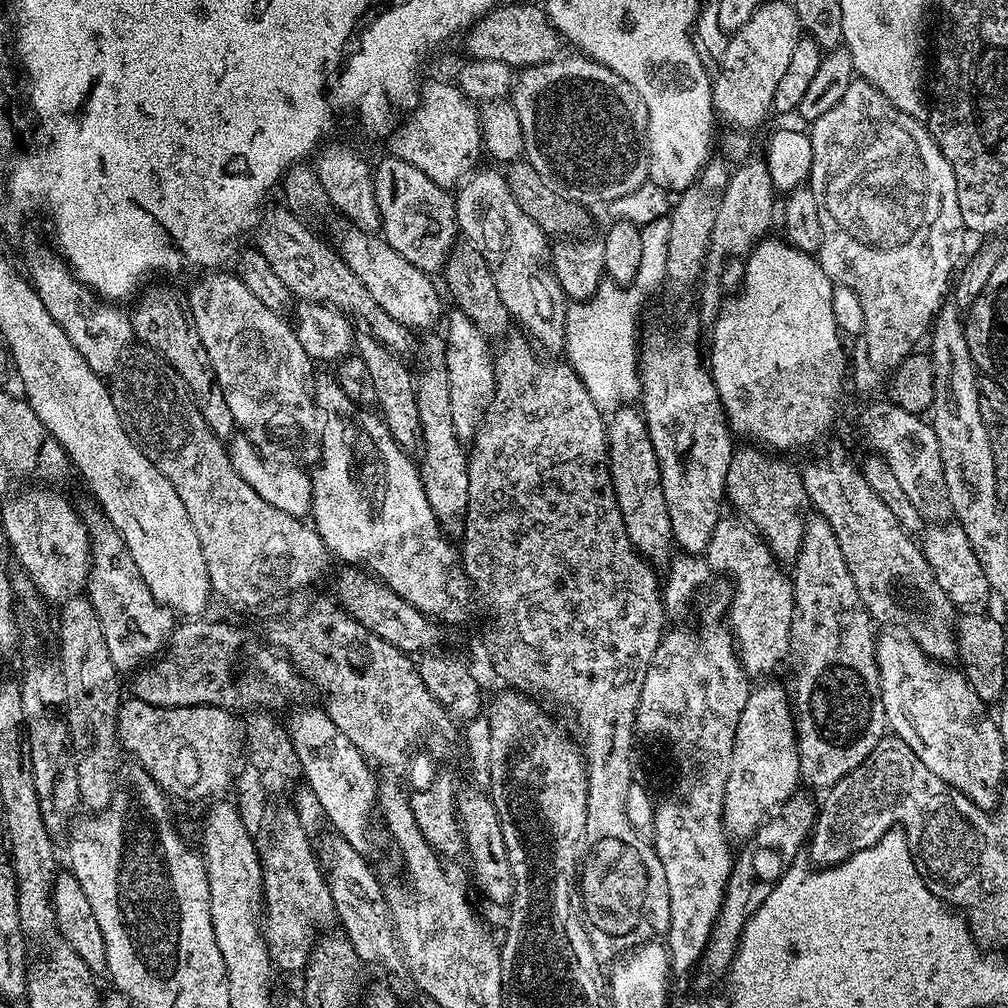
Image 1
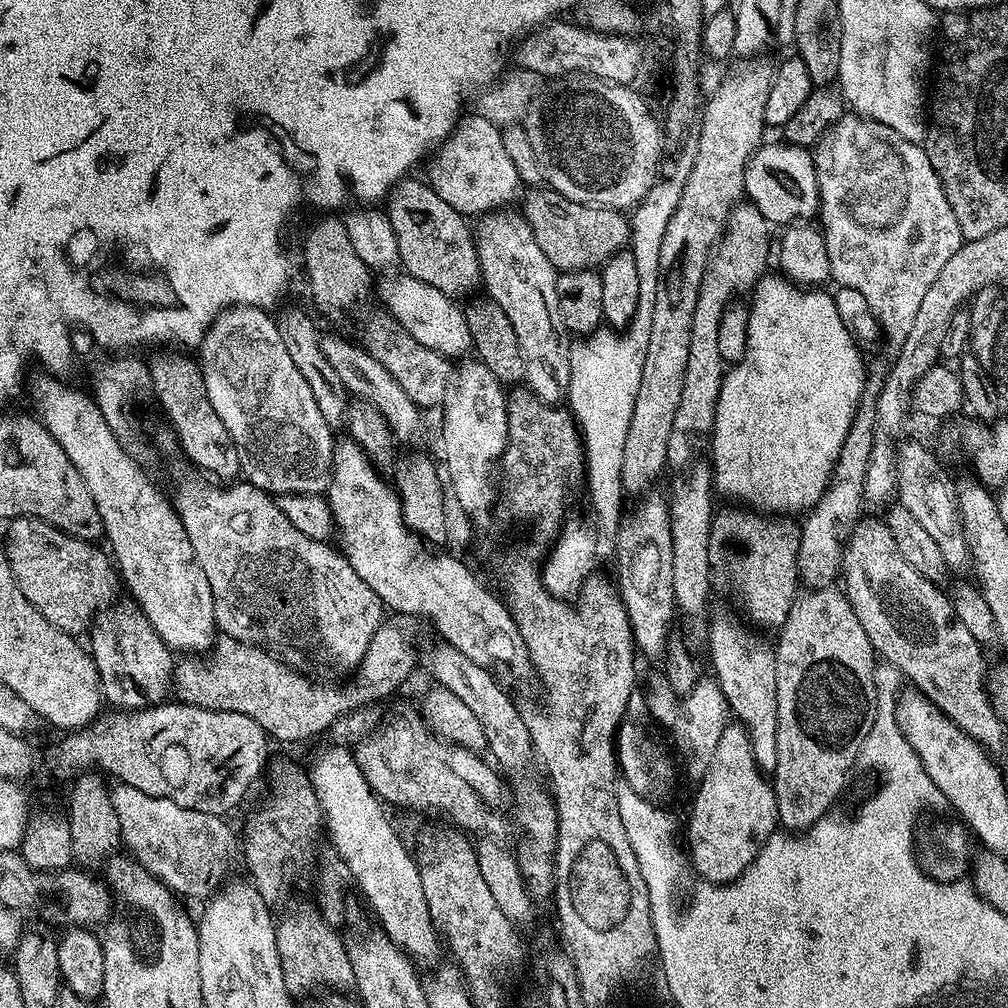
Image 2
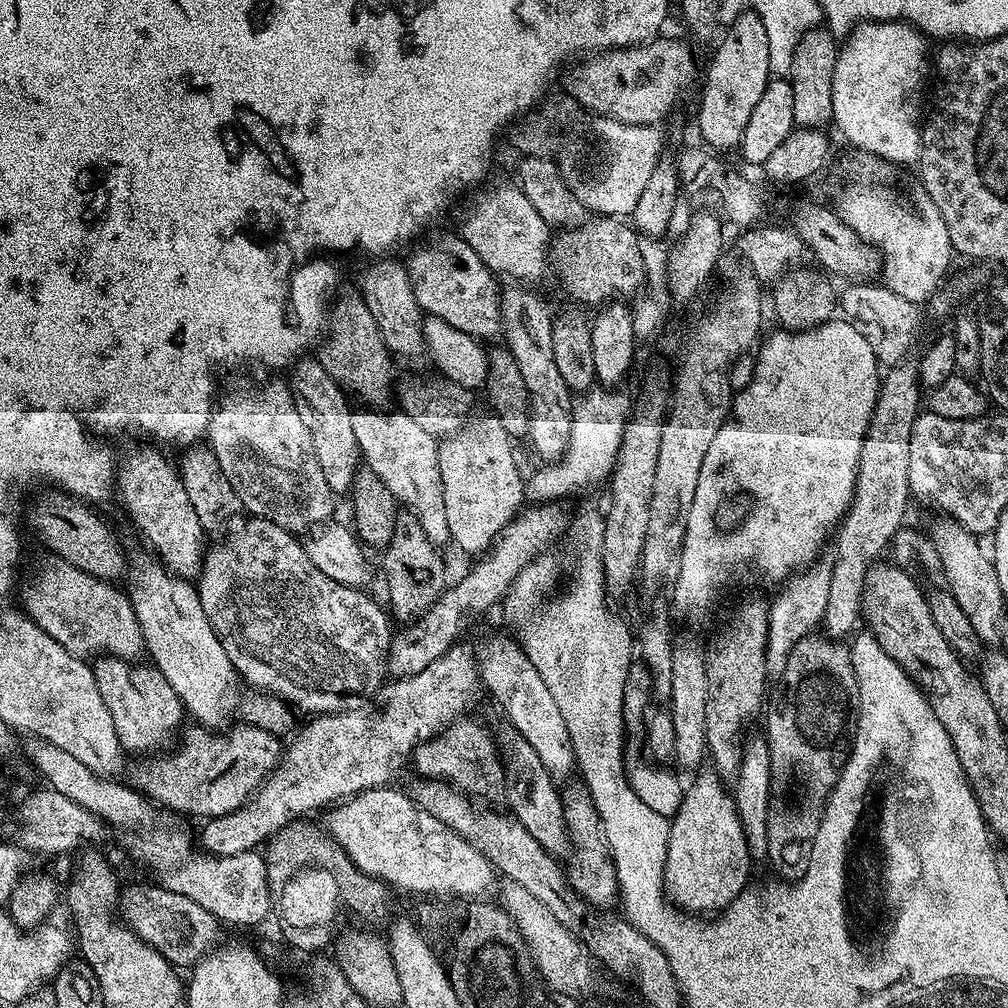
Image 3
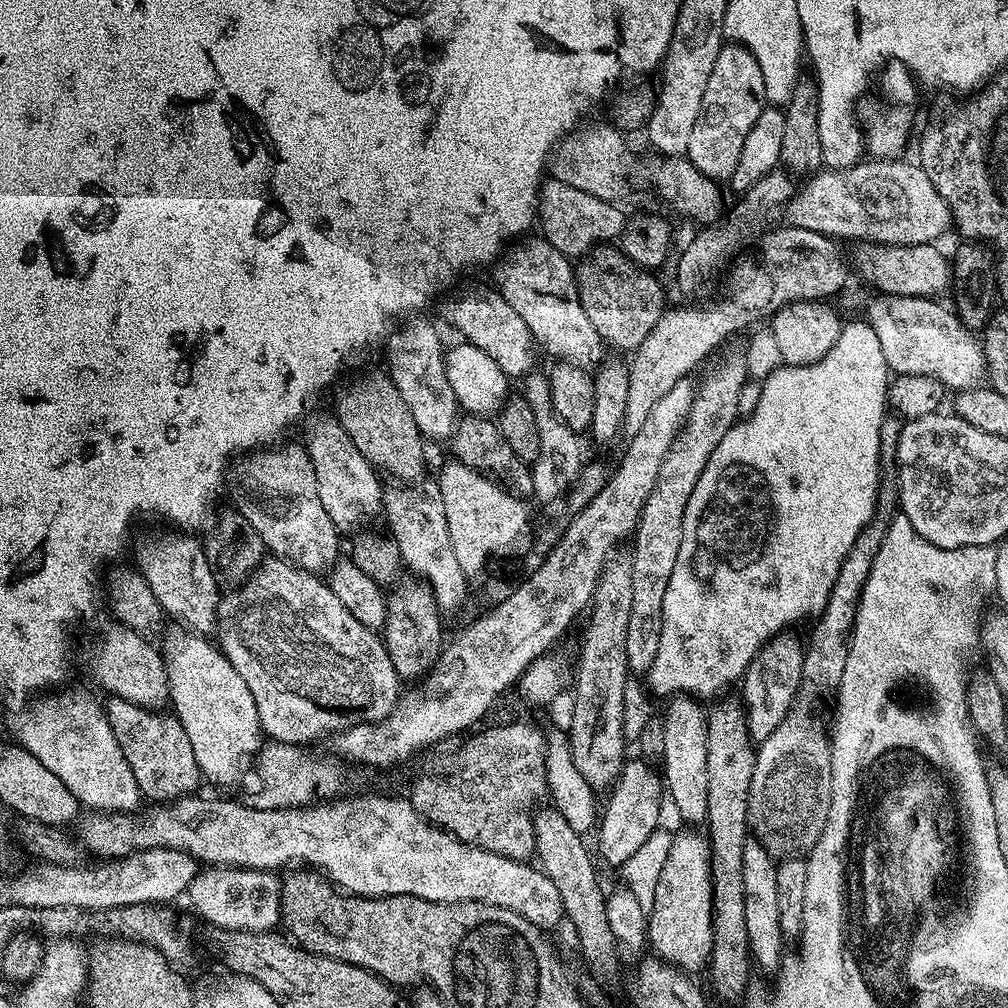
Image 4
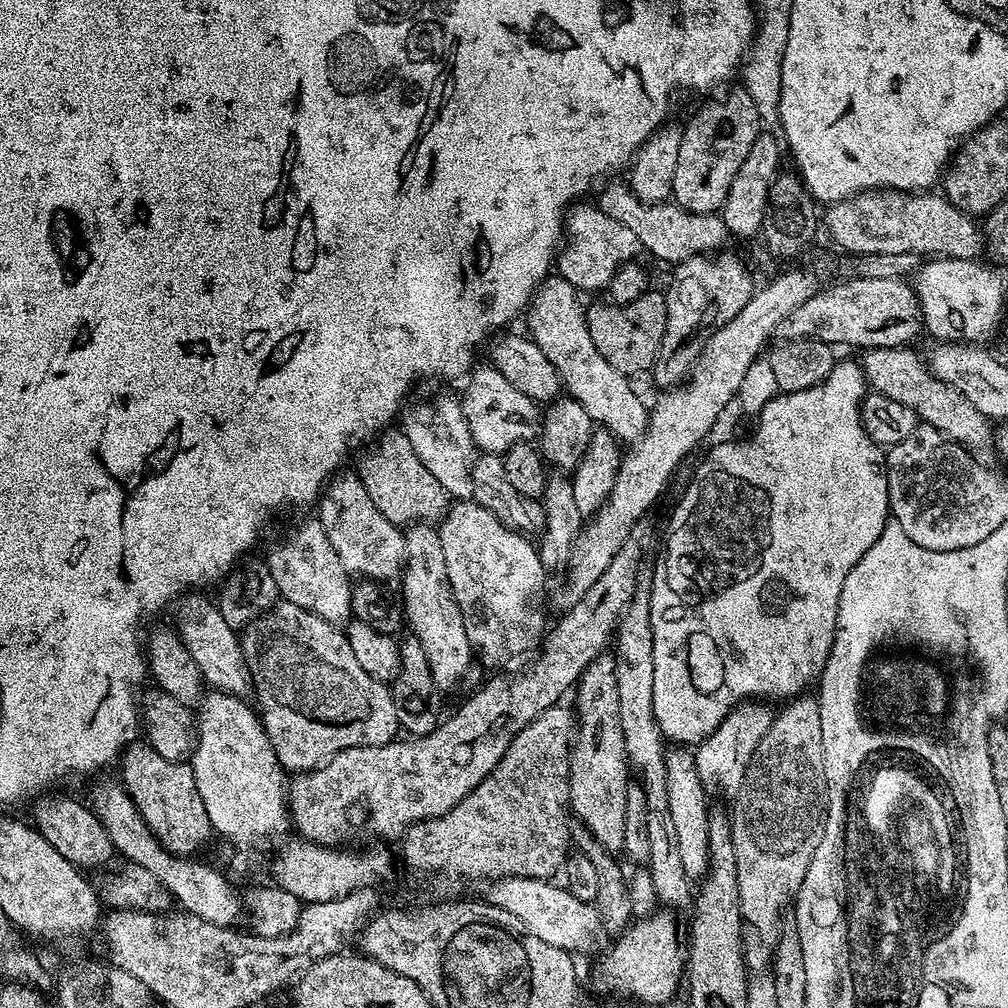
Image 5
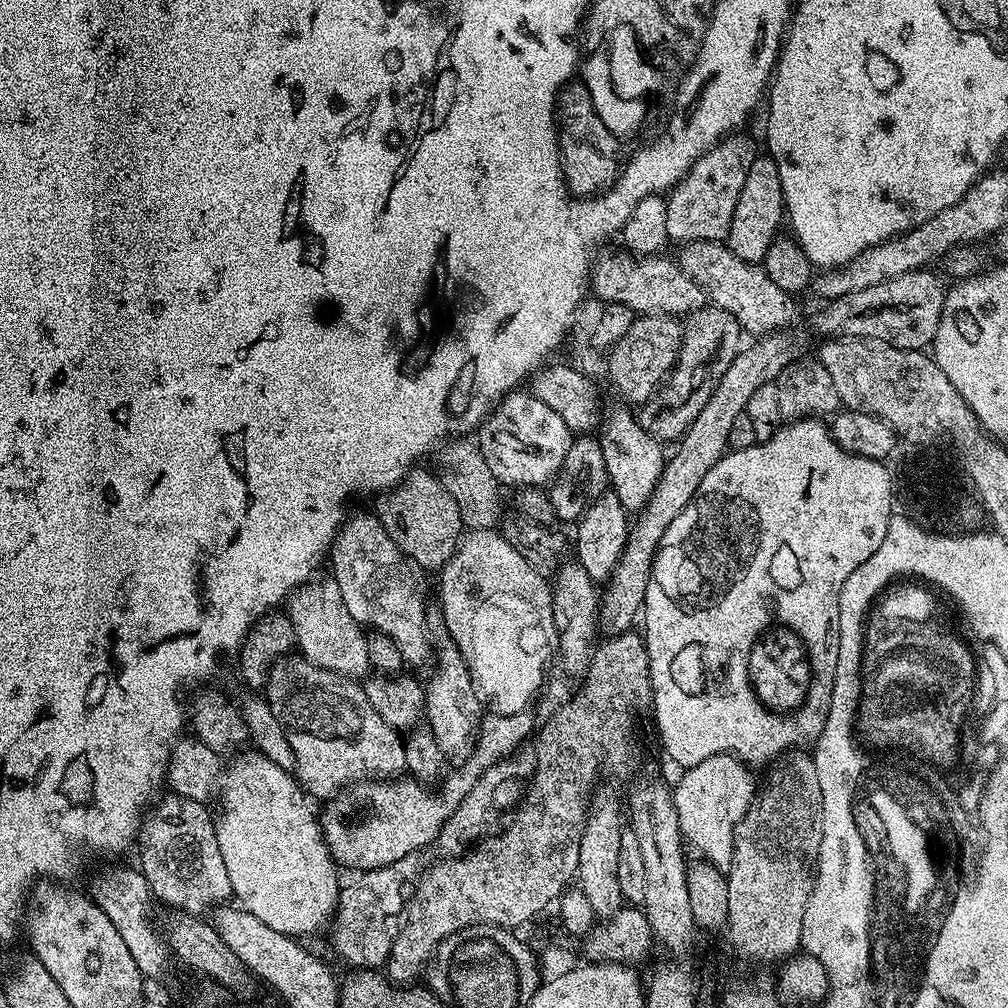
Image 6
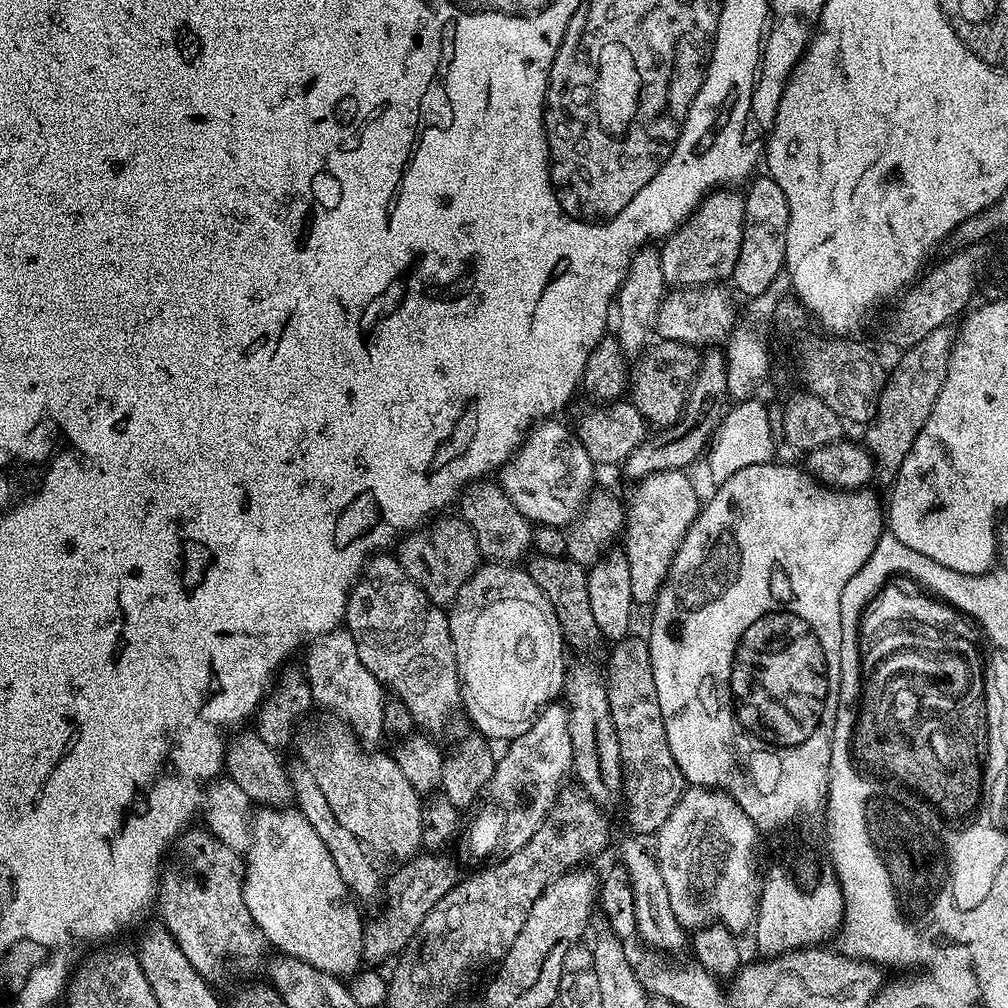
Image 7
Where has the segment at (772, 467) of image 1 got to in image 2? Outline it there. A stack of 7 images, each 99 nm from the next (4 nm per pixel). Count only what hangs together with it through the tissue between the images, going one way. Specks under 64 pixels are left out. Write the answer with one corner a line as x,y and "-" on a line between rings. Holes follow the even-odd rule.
728,506
715,513
710,530
710,566
717,585
724,585
734,599
744,607
744,612
756,624
764,628
779,629
786,622
792,604
798,595
798,550
800,549
801,525
795,519
783,515
761,514
755,510
745,510
740,506

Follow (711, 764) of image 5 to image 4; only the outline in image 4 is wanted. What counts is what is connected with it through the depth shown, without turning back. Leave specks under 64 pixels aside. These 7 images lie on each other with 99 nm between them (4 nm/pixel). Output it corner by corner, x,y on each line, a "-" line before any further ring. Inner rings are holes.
792,634
774,636
762,645
760,653
750,662
742,677
742,712
746,717
746,731
756,742
766,739
783,722
802,686
805,645
798,637
788,635

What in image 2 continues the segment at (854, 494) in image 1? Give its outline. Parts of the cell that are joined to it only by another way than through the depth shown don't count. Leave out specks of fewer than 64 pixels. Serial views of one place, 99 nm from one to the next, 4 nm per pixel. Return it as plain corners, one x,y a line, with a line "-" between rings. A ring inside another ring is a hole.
864,518
853,526
844,546
842,591
848,597
850,606
854,606
854,614
858,614
858,622
862,622
862,630
866,630
866,638
870,638
877,657
884,659
885,656
912,683
909,685
914,686
915,691
953,720
970,739
995,754
1004,744
1006,725
999,720
988,697
985,649
974,638
974,634
970,634
970,630
958,626
949,593
944,593
945,589
941,585
922,578
922,574
918,574
918,570
914,570
914,566
902,558
894,543
894,534
890,534
883,519

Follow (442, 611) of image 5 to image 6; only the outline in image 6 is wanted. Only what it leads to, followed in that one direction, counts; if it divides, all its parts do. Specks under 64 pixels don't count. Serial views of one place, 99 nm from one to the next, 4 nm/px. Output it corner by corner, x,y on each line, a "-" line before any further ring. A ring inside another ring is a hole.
453,644
437,647
434,664
434,676
425,685
424,718
438,742
441,755
449,761
463,763
474,752
473,740
477,735
482,719
482,702
474,690
468,667
461,657
461,652

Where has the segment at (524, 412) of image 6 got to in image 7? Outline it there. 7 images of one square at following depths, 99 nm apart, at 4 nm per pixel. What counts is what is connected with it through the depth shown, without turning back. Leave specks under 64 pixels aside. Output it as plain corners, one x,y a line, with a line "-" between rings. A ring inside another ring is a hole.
552,418
539,421
528,434
514,457
514,464
501,469
499,486
509,496
510,502
533,525
567,529
583,513
594,492
592,482
596,465
579,435
-
516,464
516,466
514,466

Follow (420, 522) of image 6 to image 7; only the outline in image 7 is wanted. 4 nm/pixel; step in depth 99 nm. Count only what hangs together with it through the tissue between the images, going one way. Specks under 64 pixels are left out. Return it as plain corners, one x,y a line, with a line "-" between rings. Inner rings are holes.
444,514
407,533
399,541
398,559
410,578
435,604
451,605
462,586
482,563
482,553
471,526
459,515

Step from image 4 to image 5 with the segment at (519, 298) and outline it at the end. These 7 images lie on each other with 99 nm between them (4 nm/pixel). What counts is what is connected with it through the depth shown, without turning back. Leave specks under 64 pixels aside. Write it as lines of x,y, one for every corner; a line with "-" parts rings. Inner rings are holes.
559,274
549,275
540,283
526,309
527,331
542,354
554,362
567,395
582,402
586,414
590,414
592,421
602,426
603,431
631,446
648,429
649,405
636,397
633,381
614,370
614,366
598,354
598,346
594,346
594,338
590,338
586,308
580,305
580,299
581,293
570,281

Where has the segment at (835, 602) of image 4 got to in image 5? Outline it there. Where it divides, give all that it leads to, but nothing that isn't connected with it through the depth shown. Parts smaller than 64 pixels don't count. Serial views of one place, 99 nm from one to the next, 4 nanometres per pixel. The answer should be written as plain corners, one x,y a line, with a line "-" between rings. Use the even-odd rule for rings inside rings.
801,694
785,703
781,712
777,711
772,717
770,730
758,742
758,750
754,750
751,762
744,771
744,777
740,787
735,789
736,805
730,808
730,819
732,822
732,837
734,838
734,860
738,862
738,902
740,903
740,913
745,925
760,940
775,941
780,934
782,917
789,911
790,905
795,901
800,893
802,882
806,878
806,870
810,870
810,862
814,858
814,850
818,850
818,842
822,842
824,831
826,830
826,818
830,814
828,802
828,783
824,773
824,755
822,754
822,718
820,717
820,702
815,695

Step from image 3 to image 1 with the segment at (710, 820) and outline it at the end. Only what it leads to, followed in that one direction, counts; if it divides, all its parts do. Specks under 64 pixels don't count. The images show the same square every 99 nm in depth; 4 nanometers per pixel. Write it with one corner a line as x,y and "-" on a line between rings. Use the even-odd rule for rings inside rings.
760,682
751,689
746,698
746,710
738,718
738,730
734,738
734,750
730,758
730,770
724,791
724,831
729,837
737,836
740,842
756,834
757,828
787,802
797,791
800,780
800,755
796,745
796,722
792,718
792,702
787,687
780,684

